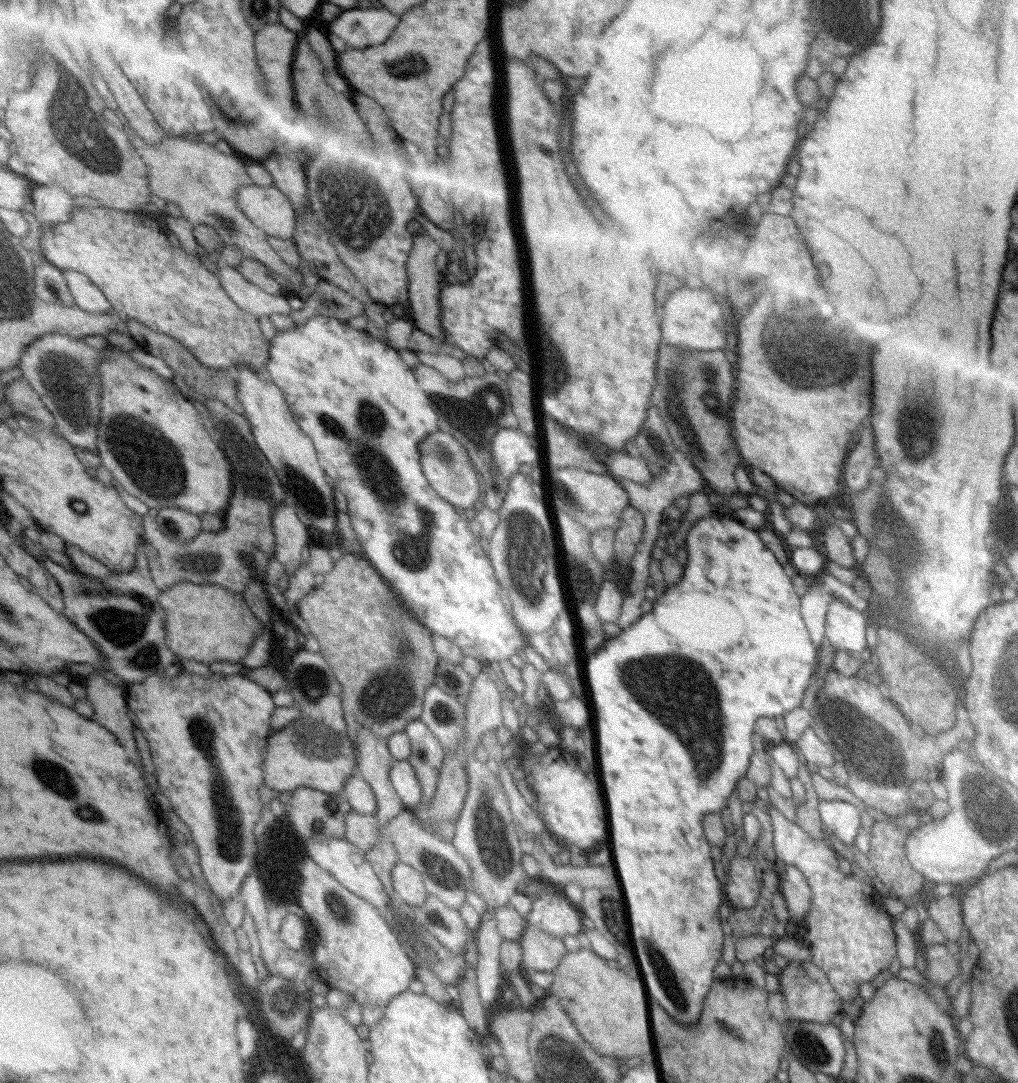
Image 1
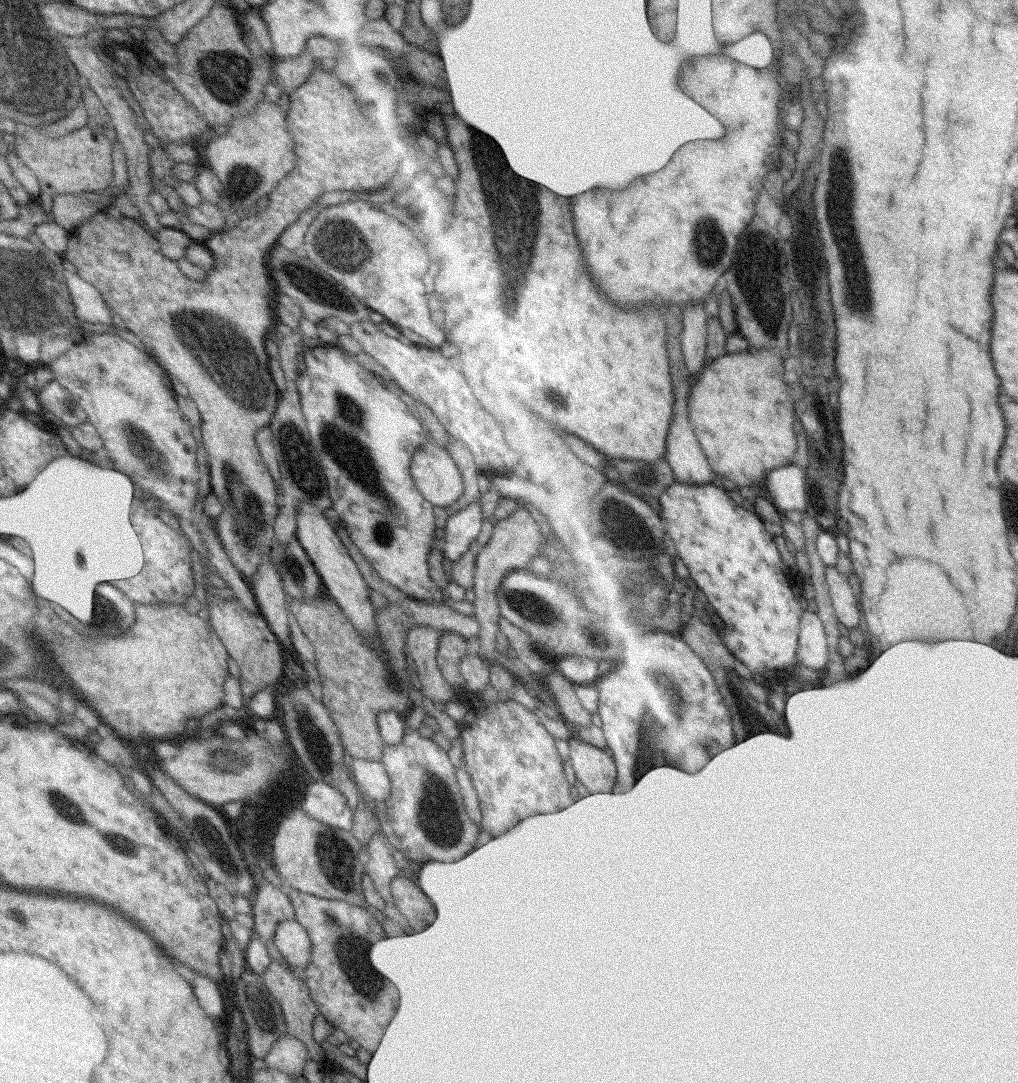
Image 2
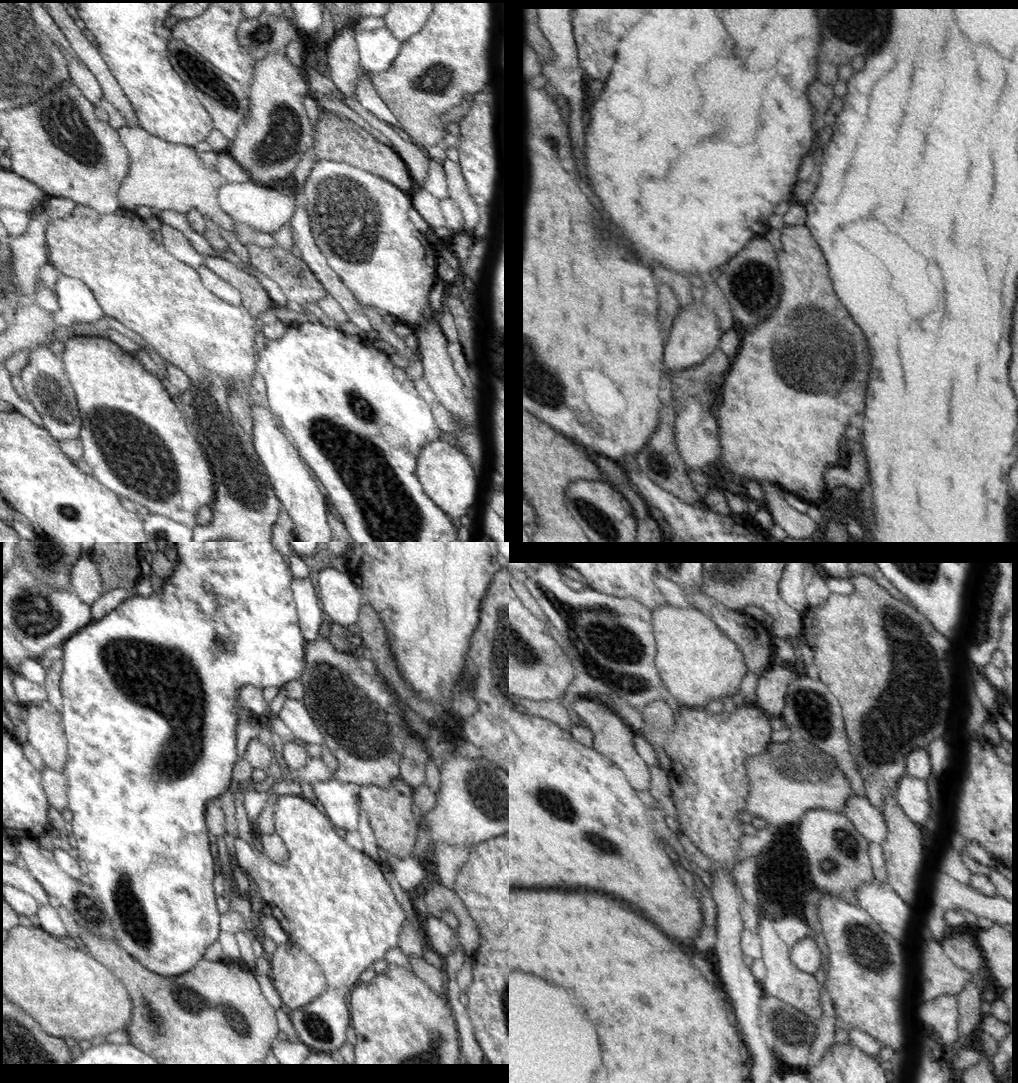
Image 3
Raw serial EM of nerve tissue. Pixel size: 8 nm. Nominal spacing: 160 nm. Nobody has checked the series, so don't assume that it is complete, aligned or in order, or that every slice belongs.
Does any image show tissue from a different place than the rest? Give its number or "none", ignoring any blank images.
none

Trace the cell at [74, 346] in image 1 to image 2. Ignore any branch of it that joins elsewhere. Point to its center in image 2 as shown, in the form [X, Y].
[56, 398]

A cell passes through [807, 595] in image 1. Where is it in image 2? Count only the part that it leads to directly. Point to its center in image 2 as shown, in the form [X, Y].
[813, 654]

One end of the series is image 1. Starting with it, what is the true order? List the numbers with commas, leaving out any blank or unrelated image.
1, 3, 2

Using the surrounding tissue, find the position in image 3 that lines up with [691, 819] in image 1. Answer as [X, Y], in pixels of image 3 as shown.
[173, 793]

